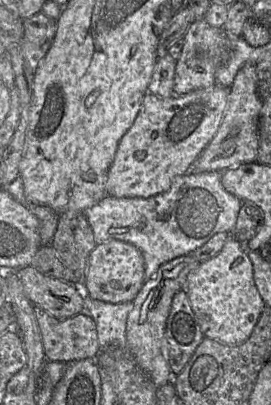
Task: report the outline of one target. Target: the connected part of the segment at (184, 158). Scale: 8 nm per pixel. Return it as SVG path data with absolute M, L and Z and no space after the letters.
M214 85L169 98L147 93L133 125L119 141L108 170L107 196L149 198L167 191L175 177L189 172L220 126L228 89Z

